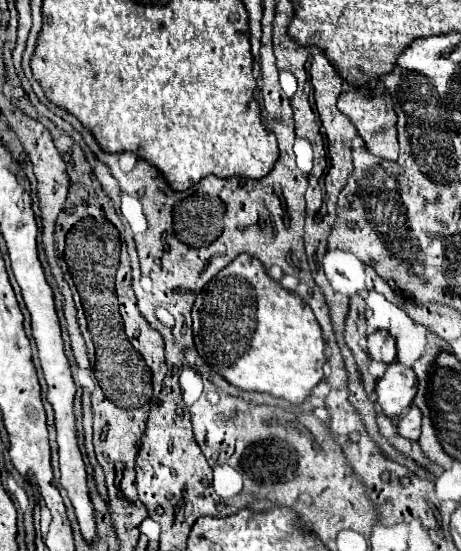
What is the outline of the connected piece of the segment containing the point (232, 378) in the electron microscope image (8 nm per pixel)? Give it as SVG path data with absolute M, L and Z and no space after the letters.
M240 254L206 284L192 306L192 320L194 344L204 364L240 390L264 392L274 398L282 398L288 404L300 406L312 388L324 378L324 338L312 310L304 304L304 300L300 300L300 296L274 282L260 260L250 254Z

